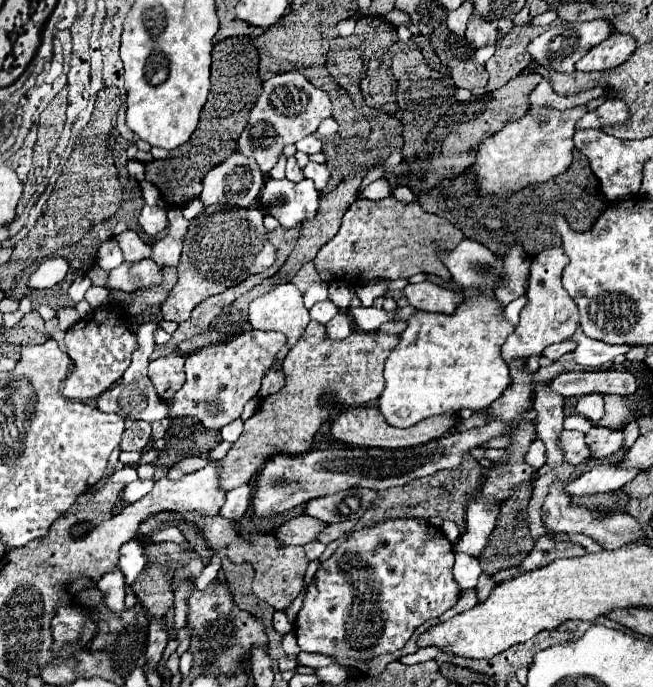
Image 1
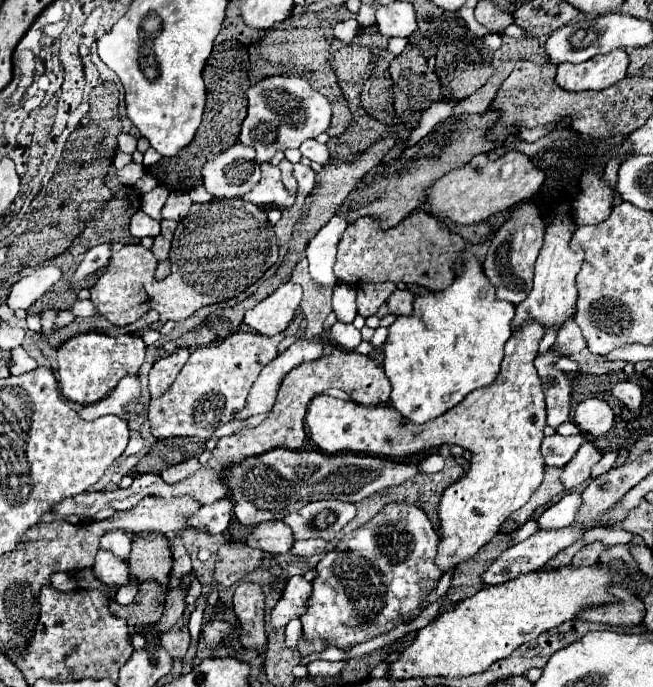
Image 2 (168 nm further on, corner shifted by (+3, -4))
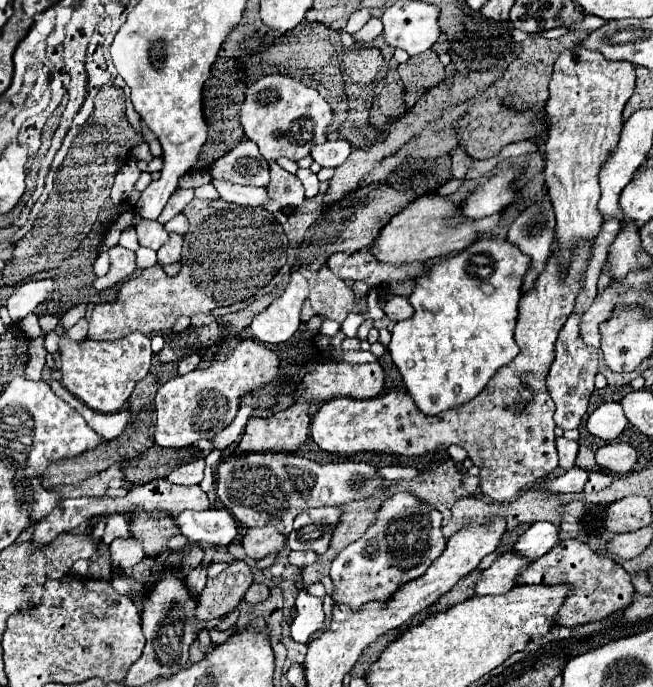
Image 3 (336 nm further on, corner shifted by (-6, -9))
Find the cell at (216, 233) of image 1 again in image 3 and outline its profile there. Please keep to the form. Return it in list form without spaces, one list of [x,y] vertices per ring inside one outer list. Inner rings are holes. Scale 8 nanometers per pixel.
[[[193,198],[183,212],[189,218],[189,232],[183,238],[181,272],[171,278],[155,264],[123,282],[113,302],[101,302],[93,308],[89,320],[91,340],[119,340],[133,332],[169,330],[179,316],[195,316],[249,300],[273,280],[287,260],[289,242],[283,226],[281,232],[279,226],[275,230],[259,208]]]

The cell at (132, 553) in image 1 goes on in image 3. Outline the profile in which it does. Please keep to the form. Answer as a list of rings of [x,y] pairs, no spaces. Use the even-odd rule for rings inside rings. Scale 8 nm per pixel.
[[[111,514],[111,516],[105,516],[105,522],[107,522],[107,528],[105,528],[105,534],[101,538],[105,544],[111,544],[117,538],[131,538],[127,516]]]

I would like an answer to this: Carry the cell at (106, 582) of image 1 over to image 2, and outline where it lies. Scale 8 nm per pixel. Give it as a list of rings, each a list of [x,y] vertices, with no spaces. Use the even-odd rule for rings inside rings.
[[[100,549],[92,567],[94,575],[106,585],[106,587],[122,587],[130,581],[130,571],[126,561],[116,557],[114,553],[108,553],[106,549]]]

